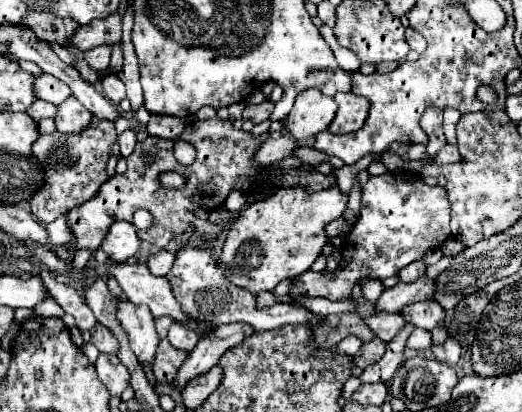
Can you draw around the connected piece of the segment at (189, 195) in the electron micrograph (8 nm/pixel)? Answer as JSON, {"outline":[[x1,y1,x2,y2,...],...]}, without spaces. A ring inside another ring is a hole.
{"outline":[[212,117,206,121,192,121,184,127,180,133,180,139,192,143,196,147,196,161,192,165,180,165,174,159,174,139,160,139,160,137,148,137,146,141,140,141,134,153,126,159,128,169,124,175,114,175,110,177,98,193,78,205,66,211,68,217,68,229,74,239,70,239,70,245,76,249,88,249,96,251,110,225,116,221,130,221,134,211,146,209,152,215,152,225,150,229,142,231,138,229,138,237,158,249,164,249,176,235,182,235,186,229,192,229,200,235,202,247,210,249,222,229,218,225,210,225,206,219,200,219,196,215,196,209,204,211,214,211,224,205,226,197,230,191,240,191,244,195,256,195,262,193,270,187,296,187,300,185,304,191,320,191,320,189,330,189,336,185,336,175,322,175,318,171,304,171,298,167,262,167,256,161,256,153,262,147,262,143,268,139,268,133,262,137,254,137,248,131,236,129,234,121,230,119,220,119],[144,155,152,157,152,163,144,161],[164,171,178,171,180,175,186,177,186,185,182,189,164,189,158,183,158,175]]}

